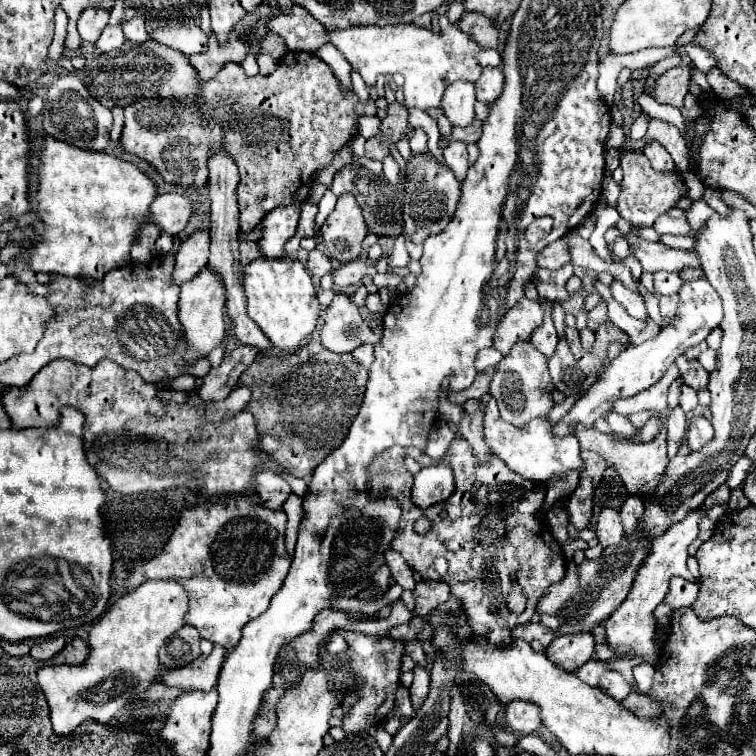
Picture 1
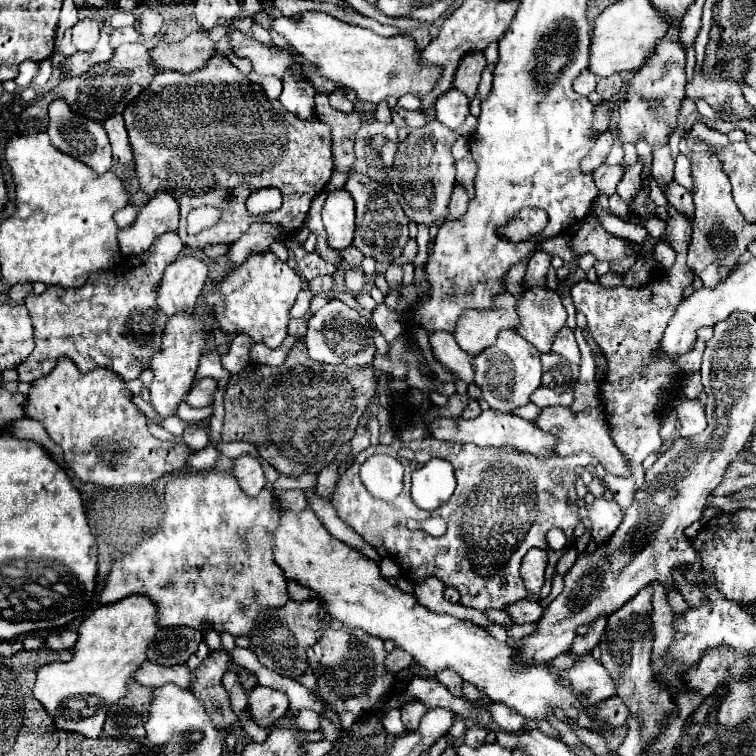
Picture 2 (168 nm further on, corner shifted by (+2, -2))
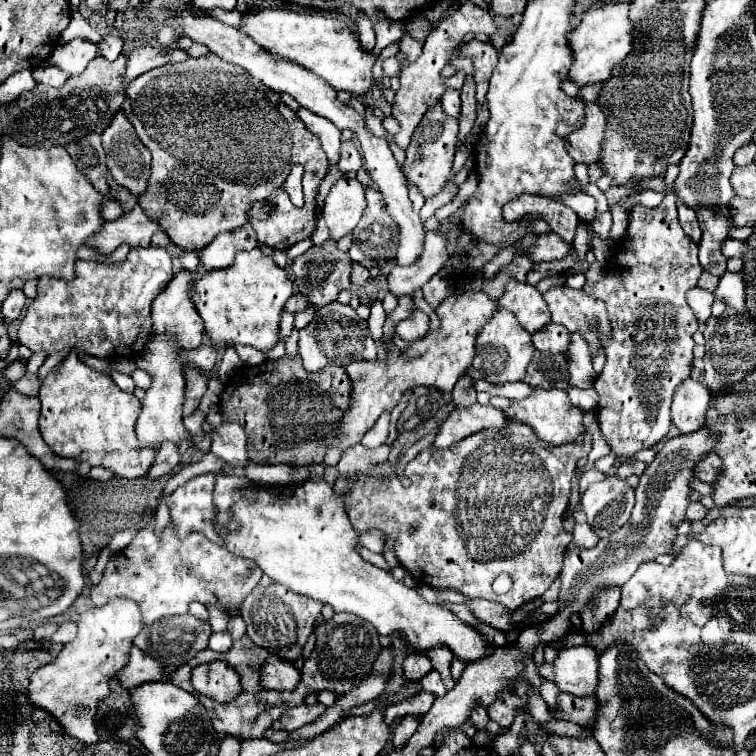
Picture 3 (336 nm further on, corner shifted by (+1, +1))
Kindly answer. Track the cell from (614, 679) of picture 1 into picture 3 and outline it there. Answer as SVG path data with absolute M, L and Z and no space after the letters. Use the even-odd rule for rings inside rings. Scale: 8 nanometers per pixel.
M566 647L554 659L554 681L570 695L594 695L598 685L598 653L592 647Z

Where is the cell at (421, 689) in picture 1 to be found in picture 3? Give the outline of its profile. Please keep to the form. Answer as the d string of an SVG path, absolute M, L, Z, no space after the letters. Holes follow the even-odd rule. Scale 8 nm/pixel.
M406 715L394 729L392 747L402 749L402 745L406 745L406 741L416 733L416 729L418 729L418 719L414 715Z

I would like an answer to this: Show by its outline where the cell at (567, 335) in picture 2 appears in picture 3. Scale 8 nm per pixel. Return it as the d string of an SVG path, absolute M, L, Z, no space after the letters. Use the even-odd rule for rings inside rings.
M548 323L532 335L532 343L538 351L544 353L566 353L570 345L570 333L562 325Z

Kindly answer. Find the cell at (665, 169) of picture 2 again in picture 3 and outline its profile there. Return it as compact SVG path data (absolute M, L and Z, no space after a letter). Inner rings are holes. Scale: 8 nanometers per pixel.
M666 191L664 201L656 209L646 209L636 205L628 217L628 237L622 247L616 249L612 259L608 261L606 275L596 283L586 283L584 291L592 297L598 297L606 303L612 335L602 337L606 347L606 365L602 375L594 381L594 389L600 395L598 401L598 421L602 435L618 457L634 455L636 451L650 449L668 433L670 419L670 403L676 387L690 377L692 367L692 349L694 349L694 331L698 329L698 321L692 309L686 303L686 291L696 287L700 273L704 271L698 261L698 245L688 241L686 233L678 223L676 213L676 195Z

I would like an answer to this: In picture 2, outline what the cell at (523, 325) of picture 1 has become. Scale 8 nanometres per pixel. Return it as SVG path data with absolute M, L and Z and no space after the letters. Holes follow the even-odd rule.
M505 292L503 296L497 298L495 308L489 312L487 310L463 312L455 328L455 340L467 354L477 356L485 348L493 346L501 330L505 328L517 330L517 324L521 324L521 318L517 316L517 298Z

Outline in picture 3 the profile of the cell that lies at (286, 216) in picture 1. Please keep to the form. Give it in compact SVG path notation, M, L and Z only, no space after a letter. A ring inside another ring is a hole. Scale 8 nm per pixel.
M244 225L242 229L230 231L230 233L220 233L204 251L198 255L200 267L206 271L216 271L216 269L226 269L232 265L234 255L238 251L250 251L258 245L254 239L254 229L252 225Z

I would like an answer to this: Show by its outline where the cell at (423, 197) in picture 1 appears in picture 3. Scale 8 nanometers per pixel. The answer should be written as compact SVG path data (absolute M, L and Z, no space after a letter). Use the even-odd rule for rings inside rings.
M440 103L430 107L430 111L426 111L422 121L418 123L418 127L412 135L412 141L406 149L406 163L404 163L402 171L408 181L418 185L418 189L424 197L438 195L442 191L442 187L446 185L450 169L452 169L452 161L454 161L456 135L458 135L458 121L454 117L448 117L442 111Z

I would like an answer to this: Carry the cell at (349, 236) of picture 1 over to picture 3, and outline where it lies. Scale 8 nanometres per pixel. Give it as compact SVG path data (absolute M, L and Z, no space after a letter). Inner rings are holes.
M338 179L338 183L328 193L322 209L322 215L330 229L330 237L338 241L344 235L352 233L364 209L364 185L358 179Z

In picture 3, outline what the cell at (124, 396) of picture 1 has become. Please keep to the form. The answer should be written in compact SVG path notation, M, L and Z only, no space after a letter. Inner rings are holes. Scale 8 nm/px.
M70 353L58 367L54 367L42 381L38 399L42 403L40 411L40 435L46 441L46 445L58 455L58 457L72 457L86 461L90 465L100 465L110 471L114 471L118 477L134 479L144 477L150 465L154 463L156 449L140 449L138 439L134 433L134 425L140 413L140 401L136 395L122 391L106 373L94 371L86 367L76 353Z

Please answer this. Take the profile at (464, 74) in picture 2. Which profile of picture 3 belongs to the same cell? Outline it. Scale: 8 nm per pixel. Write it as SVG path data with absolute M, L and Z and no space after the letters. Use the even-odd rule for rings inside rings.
M466 77L466 83L462 87L462 113L460 113L460 131L458 131L458 145L456 145L456 149L460 149L464 145L466 137L472 131L472 125L476 121L474 91L476 91L476 85L474 85L472 77Z

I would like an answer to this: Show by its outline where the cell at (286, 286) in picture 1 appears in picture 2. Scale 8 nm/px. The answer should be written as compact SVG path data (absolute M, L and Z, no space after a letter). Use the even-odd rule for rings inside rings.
M261 252L249 256L249 260L237 266L229 276L225 276L215 288L211 288L205 298L203 306L217 316L217 324L225 332L245 332L253 338L253 342L263 342L269 348L279 348L287 334L289 312L301 292L301 278L299 274L281 262L273 252Z

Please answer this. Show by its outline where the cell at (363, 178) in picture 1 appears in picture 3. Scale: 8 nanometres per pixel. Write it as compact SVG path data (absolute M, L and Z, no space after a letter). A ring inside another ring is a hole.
M366 189L368 207L352 231L352 261L364 267L386 267L386 263L394 261L394 253L398 247L398 227L386 211L386 203L382 195L374 189Z

